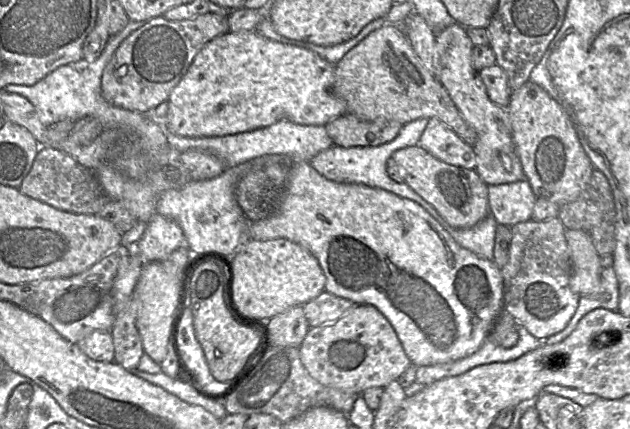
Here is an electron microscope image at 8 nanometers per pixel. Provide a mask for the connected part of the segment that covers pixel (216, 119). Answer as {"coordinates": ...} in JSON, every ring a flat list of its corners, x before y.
{"coordinates":[[256,30,227,32,209,41,196,54,186,74,171,91,167,103,166,128,173,134,183,137,219,137,267,127,285,119,296,124,325,126,329,121,347,114,344,100,335,96,332,91,335,65,321,58,317,53,296,45,283,44,261,35]]}

